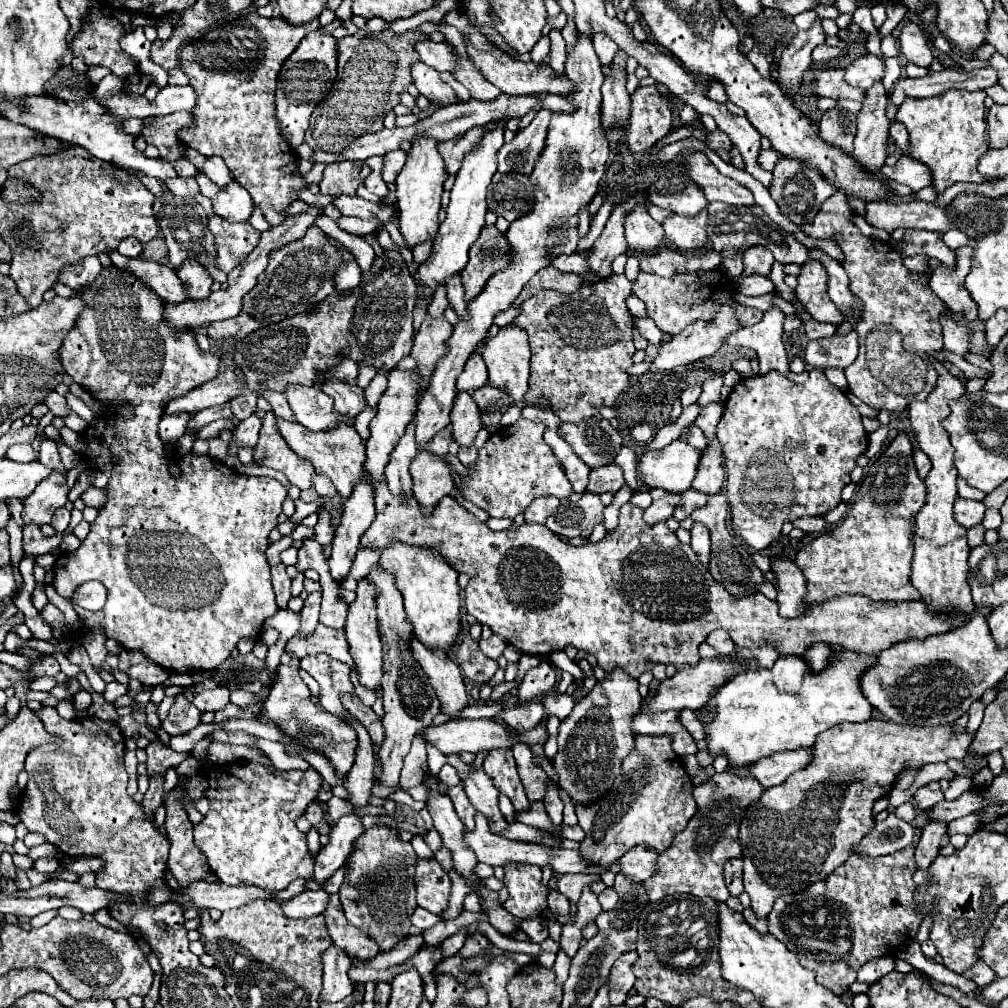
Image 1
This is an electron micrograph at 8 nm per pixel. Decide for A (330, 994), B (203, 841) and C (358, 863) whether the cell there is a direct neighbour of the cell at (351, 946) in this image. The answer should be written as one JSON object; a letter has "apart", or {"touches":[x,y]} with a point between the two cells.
{"A":{"touches":[343,950]},"B":"apart","C":{"touches":[356,926]}}

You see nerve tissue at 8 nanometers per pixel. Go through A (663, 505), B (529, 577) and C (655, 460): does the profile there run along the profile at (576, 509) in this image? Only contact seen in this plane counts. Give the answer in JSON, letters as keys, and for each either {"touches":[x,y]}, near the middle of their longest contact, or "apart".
{"A":"apart","B":{"touches":[551,531]},"C":"apart"}

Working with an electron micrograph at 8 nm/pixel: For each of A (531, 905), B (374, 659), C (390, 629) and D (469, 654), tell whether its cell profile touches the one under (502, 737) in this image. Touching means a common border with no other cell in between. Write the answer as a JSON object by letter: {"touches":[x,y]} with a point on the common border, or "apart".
{"A":"apart","B":"apart","C":{"touches":[423,729]},"D":"apart"}

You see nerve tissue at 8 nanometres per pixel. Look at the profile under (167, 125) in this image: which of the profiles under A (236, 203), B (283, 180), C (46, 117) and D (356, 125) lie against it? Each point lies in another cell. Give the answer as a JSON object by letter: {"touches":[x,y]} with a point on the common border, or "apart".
{"A":"apart","B":{"touches":[184,128]},"C":{"touches":[166,160]},"D":"apart"}

